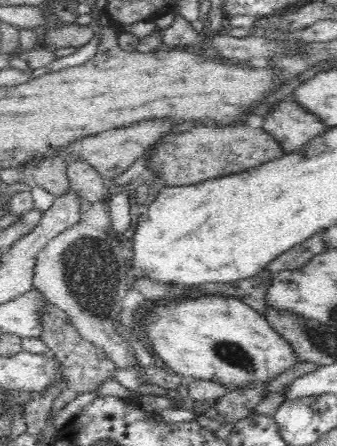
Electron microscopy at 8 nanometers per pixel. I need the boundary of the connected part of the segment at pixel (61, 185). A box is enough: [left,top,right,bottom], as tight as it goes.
[31,157,71,197]

